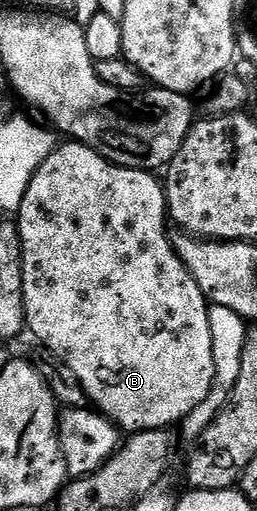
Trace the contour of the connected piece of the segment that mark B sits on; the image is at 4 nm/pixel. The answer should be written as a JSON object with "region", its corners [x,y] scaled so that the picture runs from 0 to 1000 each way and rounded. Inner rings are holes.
{"region":[[[257,274],[202,297],[202,305],[187,305],[187,313],[171,313],[171,321],[156,321],[140,344],[125,344],[125,360],[109,360],[109,376],[93,376],[78,407],[62,413],[86,472],[86,577],[113,652],[132,652],[195,683],[183,687],[284,728],[381,808],[424,818],[475,845],[638,841],[673,836],[673,826],[677,832],[704,828],[809,775],[840,736],[817,640],[821,601],[778,571],[763,548],[747,548],[732,524],[681,493],[665,460],[646,460],[646,376],[634,358],[599,348],[611,346],[580,333],[502,333],[490,325],[455,325],[377,301],[350,286]]]}

